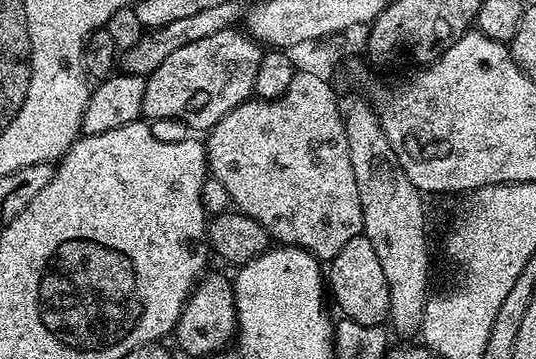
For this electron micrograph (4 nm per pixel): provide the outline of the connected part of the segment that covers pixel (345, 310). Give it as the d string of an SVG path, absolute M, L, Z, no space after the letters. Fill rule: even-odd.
M364 236L351 238L339 254L327 264L327 288L331 300L337 303L340 315L347 320L354 320L363 326L384 325L389 320L389 291L387 278L383 278L383 269L379 257L375 255L375 246Z

